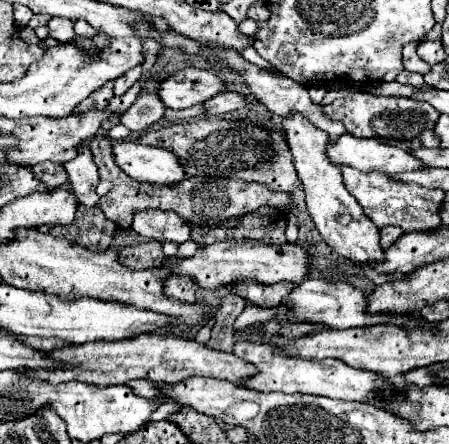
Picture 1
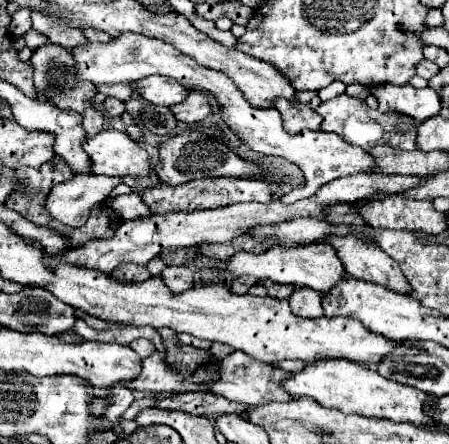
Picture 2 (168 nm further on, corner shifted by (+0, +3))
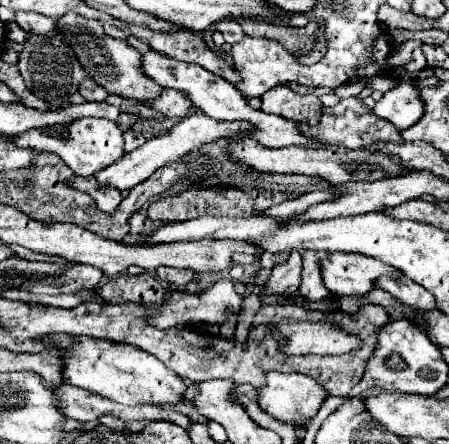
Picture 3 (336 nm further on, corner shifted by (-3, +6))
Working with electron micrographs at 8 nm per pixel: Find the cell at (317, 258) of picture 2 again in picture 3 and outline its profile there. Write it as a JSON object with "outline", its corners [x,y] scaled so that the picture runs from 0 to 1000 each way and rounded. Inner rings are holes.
{"outline":[[[737,568],[715,586],[715,622],[737,662],[813,662],[844,622],[889,622],[893,613],[826,577]]]}

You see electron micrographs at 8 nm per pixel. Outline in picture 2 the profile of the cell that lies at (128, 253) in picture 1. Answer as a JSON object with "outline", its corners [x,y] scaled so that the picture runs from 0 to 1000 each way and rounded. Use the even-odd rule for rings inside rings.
{"outline":[[[276,592],[267,597],[249,624],[267,628],[267,633],[325,633],[334,624],[325,597],[294,597],[294,592]]]}

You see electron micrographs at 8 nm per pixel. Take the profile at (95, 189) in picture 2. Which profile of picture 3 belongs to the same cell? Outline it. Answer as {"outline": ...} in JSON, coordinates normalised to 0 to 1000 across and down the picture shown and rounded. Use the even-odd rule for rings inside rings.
{"outline":[[[448,252],[421,257],[381,297],[372,297],[367,306],[350,306],[350,311],[327,315],[314,333],[278,347],[256,369],[247,369],[247,374],[212,387],[212,405],[220,414],[229,414],[229,419],[247,419],[247,423],[261,423],[261,428],[292,428],[310,410],[327,405],[359,374],[367,374],[367,369],[376,369],[385,360],[399,360],[403,351],[412,351],[416,342],[443,333],[448,324],[483,315],[483,311],[497,311],[497,306],[523,306],[523,302],[532,306],[541,293],[550,293],[546,275],[483,275],[483,270],[474,270],[474,266],[465,266],[465,261],[448,257]]]}

